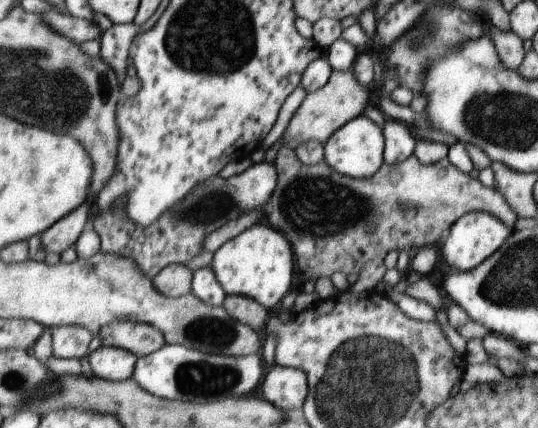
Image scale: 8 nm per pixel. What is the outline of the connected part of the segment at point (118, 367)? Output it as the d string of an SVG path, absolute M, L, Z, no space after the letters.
M103 345L89 353L88 359L95 377L121 382L132 378L139 357L131 351Z

